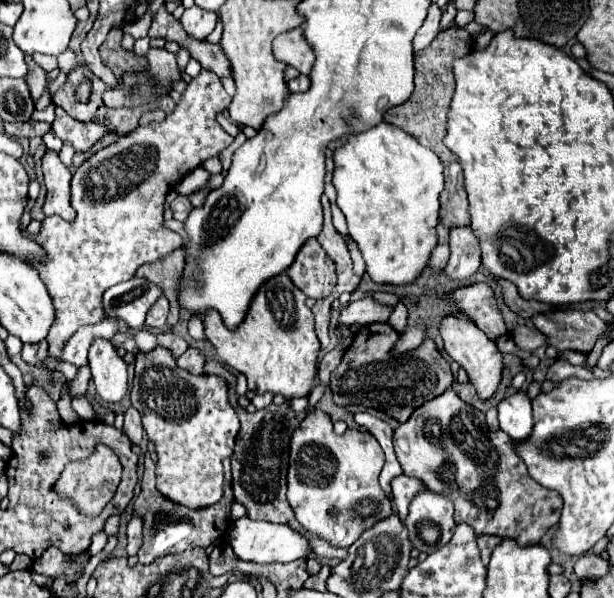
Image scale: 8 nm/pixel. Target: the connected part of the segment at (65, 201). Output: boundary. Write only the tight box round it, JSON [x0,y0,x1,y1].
[42,150,76,222]

